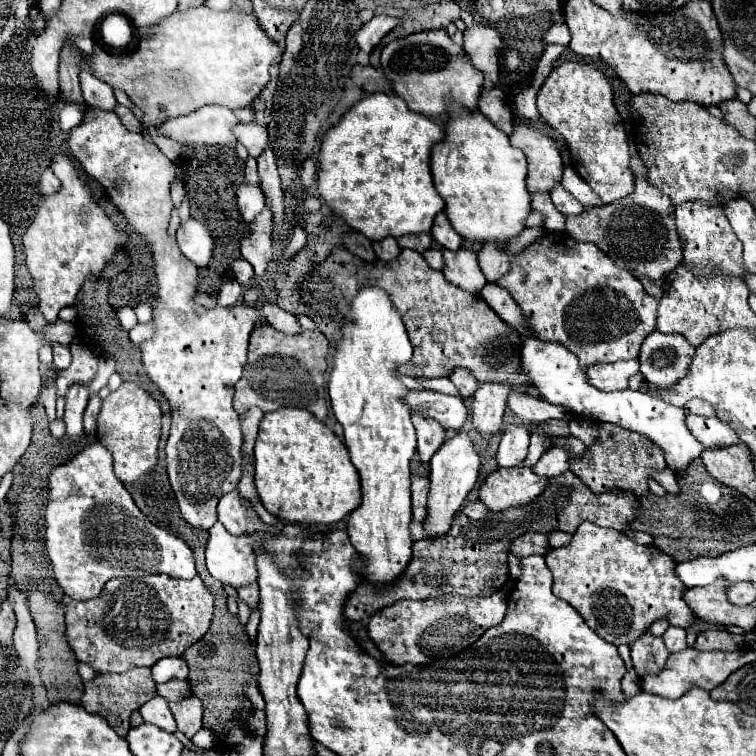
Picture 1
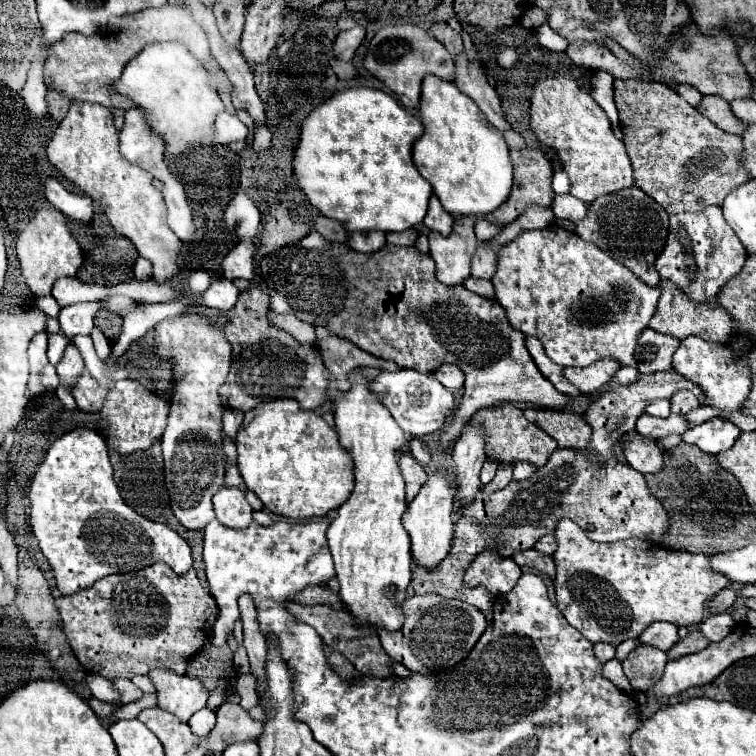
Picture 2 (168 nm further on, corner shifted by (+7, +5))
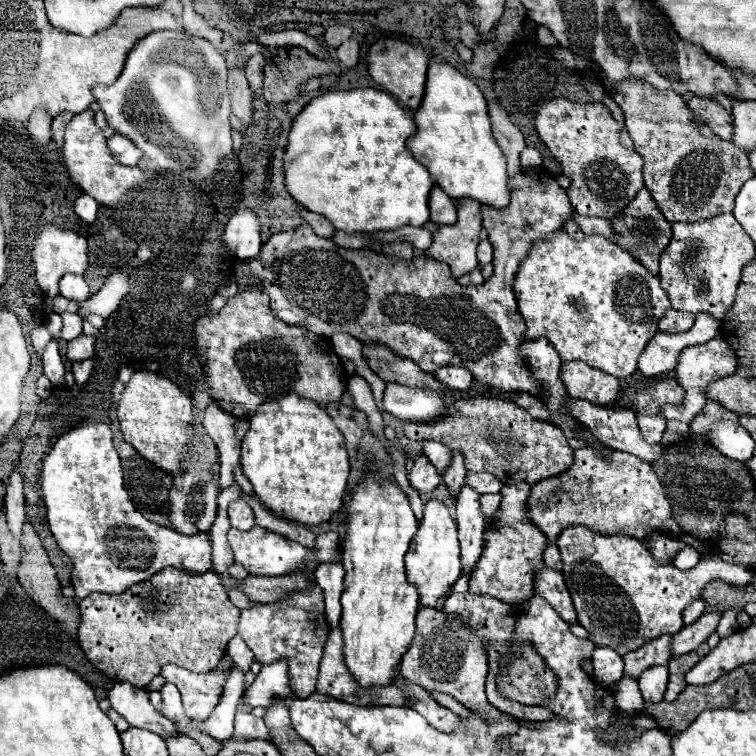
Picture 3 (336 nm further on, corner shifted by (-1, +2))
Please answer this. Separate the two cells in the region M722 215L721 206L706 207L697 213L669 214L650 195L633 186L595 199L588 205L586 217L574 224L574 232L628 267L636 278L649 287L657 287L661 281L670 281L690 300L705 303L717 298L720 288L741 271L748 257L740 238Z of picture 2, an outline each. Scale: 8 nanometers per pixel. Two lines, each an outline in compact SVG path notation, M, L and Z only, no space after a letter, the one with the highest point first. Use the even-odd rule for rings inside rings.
M629 187L595 199L588 205L586 217L574 224L574 232L628 267L636 278L649 287L659 286L660 278L654 262L666 246L669 213L638 187Z
M721 206L702 211L669 214L666 246L654 267L661 281L670 281L695 303L717 298L720 288L743 268L748 252L722 216Z

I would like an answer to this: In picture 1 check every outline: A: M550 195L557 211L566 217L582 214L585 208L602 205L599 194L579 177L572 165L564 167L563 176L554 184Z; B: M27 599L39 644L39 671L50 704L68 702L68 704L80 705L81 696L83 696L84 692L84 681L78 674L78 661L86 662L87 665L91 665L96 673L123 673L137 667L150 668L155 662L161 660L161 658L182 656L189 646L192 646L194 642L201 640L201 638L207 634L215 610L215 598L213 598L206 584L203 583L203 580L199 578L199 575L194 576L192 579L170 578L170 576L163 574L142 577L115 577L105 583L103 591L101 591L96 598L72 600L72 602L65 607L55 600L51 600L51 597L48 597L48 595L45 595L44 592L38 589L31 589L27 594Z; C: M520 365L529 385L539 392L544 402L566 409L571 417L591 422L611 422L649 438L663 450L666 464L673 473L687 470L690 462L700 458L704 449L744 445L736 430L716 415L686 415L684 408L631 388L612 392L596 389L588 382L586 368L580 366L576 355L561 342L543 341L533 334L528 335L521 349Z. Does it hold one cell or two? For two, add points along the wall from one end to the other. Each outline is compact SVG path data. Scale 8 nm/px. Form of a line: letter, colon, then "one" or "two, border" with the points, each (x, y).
A: two, border (560, 180), (572, 194), (585, 207)
B: two, border (65, 607), (63, 609), (65, 639), (78, 660)
C: two, border (686, 415), (686, 427), (704, 448)

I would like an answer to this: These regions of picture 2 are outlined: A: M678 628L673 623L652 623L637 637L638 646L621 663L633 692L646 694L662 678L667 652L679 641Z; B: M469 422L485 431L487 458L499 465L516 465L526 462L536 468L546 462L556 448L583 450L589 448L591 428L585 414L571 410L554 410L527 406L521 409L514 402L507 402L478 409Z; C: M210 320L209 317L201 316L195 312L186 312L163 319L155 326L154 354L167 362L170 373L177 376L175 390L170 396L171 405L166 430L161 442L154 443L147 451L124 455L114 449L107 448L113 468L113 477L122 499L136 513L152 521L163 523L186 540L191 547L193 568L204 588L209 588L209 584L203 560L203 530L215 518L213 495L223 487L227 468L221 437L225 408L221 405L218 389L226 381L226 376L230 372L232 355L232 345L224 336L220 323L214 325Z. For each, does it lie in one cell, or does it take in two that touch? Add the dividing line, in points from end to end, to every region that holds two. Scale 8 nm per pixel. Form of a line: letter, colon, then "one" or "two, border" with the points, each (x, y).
A: two, border (638, 646), (640, 644), (647, 644), (666, 652)
B: two, border (521, 409), (521, 412), (531, 422), (537, 424), (556, 441), (558, 447)
C: two, border (161, 442), (164, 485), (173, 516), (188, 529), (202, 530)

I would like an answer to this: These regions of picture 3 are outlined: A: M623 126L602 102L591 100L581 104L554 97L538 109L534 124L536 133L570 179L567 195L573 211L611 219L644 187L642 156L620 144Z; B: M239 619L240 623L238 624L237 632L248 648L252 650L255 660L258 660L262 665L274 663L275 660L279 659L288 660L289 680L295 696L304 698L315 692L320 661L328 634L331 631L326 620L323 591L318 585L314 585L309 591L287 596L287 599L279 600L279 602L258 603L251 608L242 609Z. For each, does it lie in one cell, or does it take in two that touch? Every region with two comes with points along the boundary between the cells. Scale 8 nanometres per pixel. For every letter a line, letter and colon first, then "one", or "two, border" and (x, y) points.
A: one
B: one

